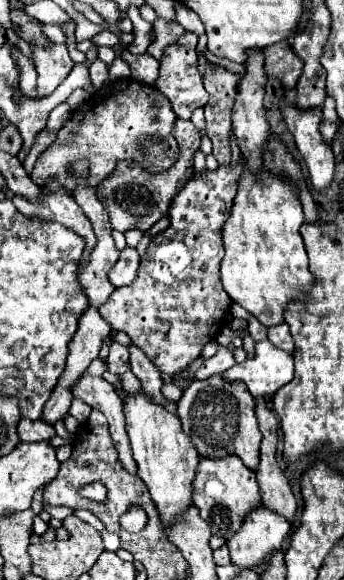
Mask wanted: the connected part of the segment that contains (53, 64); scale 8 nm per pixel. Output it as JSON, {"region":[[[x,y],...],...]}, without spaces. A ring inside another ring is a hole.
{"region":[[[31,43],[31,51],[33,51],[33,63],[35,63],[37,73],[39,73],[37,97],[47,97],[71,73],[75,63],[71,61],[65,45],[53,43],[51,47],[35,47]]]}

